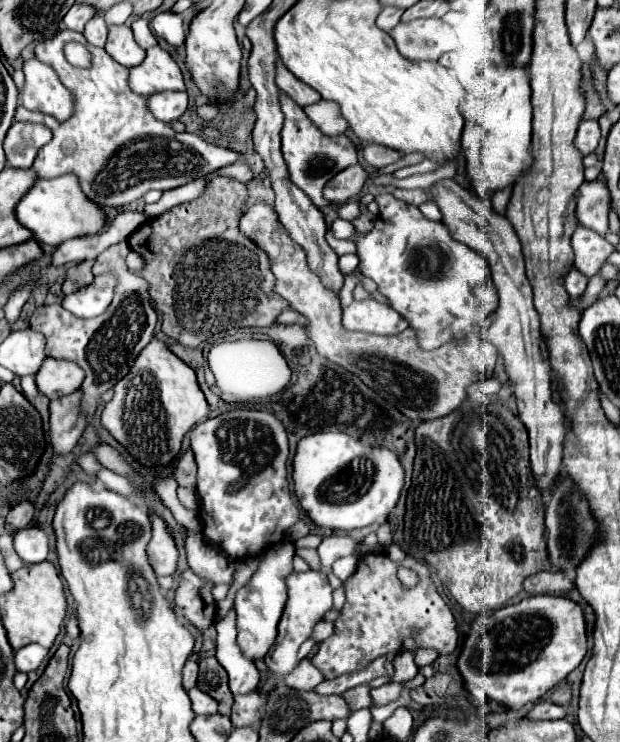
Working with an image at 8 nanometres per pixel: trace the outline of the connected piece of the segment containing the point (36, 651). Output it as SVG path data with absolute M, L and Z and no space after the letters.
M38 643L26 645L14 653L14 665L18 671L28 673L28 671L34 671L44 661L46 655L48 655L48 649L44 649L42 645Z

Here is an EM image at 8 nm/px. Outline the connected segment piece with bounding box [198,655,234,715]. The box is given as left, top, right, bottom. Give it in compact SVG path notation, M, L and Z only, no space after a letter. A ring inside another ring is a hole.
M214 655L200 659L198 687L202 691L206 691L208 695L212 695L220 703L222 715L230 715L230 707L232 707L234 699L232 699L232 693L228 689L228 675Z

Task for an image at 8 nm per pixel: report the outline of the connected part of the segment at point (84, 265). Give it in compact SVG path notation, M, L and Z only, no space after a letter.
M82 261L82 263L74 265L74 267L70 267L70 269L66 271L66 281L64 281L64 285L62 285L62 291L64 291L64 293L74 293L74 291L78 291L80 287L90 285L92 279L94 279L94 275L92 275L92 265L94 265L94 261Z

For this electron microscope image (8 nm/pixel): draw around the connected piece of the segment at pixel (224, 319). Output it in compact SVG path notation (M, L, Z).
M216 175L208 181L208 187L210 189L206 189L196 201L172 207L164 215L150 219L134 233L144 235L144 241L134 241L134 249L144 257L146 267L140 275L148 279L152 301L164 315L162 331L184 347L198 347L208 337L232 327L270 327L288 307L288 301L280 295L274 299L276 279L266 251L238 231L238 219L248 199L246 185L236 179Z

